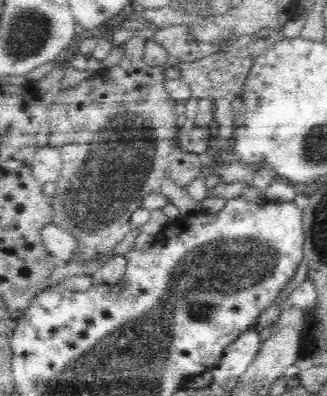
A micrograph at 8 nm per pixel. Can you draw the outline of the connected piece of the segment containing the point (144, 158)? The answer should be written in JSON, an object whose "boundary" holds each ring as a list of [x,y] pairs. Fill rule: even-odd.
{"boundary":[[[168,26],[168,28],[156,28],[155,35],[150,38],[141,38],[136,36],[128,40],[126,43],[122,44],[120,48],[123,48],[124,56],[120,58],[120,62],[116,67],[111,67],[108,69],[102,68],[96,74],[92,74],[91,78],[84,80],[81,84],[74,88],[66,88],[58,92],[58,97],[53,99],[51,104],[51,109],[48,115],[47,123],[50,126],[50,135],[48,145],[56,148],[60,148],[60,153],[63,154],[63,168],[60,170],[59,180],[56,180],[56,186],[52,202],[52,222],[56,225],[60,225],[64,231],[70,231],[73,235],[76,236],[78,240],[78,248],[76,248],[76,254],[72,260],[90,260],[93,258],[100,258],[102,255],[105,258],[108,257],[108,254],[112,254],[112,250],[120,242],[124,236],[128,236],[129,231],[132,229],[132,224],[129,223],[130,216],[132,213],[141,206],[143,198],[150,193],[156,193],[157,195],[163,195],[167,197],[169,202],[177,206],[182,216],[188,214],[200,214],[204,213],[201,203],[194,201],[192,197],[188,194],[189,184],[198,176],[199,172],[203,168],[205,159],[200,154],[192,154],[192,152],[182,152],[182,150],[177,146],[175,139],[177,133],[177,123],[176,123],[176,114],[178,113],[177,109],[173,111],[174,107],[178,107],[176,100],[169,96],[165,92],[164,82],[166,78],[164,71],[169,67],[178,68],[178,64],[190,63],[196,59],[204,58],[205,56],[214,54],[216,52],[224,51],[226,44],[210,44],[206,42],[199,42],[192,34],[188,26]],[[148,41],[154,41],[156,44],[164,47],[164,50],[167,52],[167,62],[161,67],[148,67],[143,61],[143,54],[145,52],[146,43]],[[154,108],[156,108],[156,124],[158,124],[158,130],[160,130],[160,122],[164,122],[164,130],[162,132],[154,132]]]}

